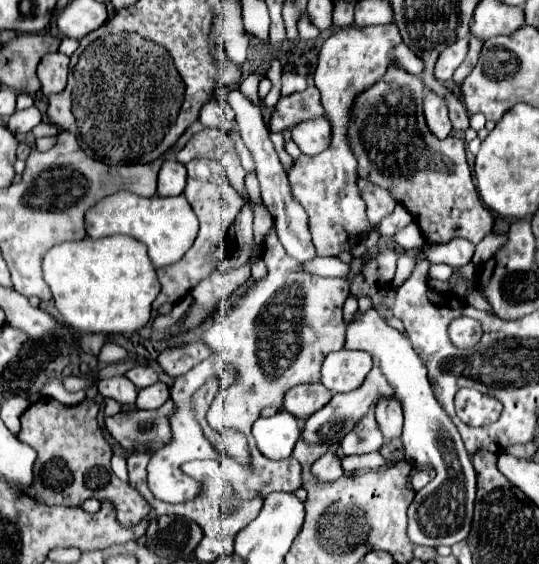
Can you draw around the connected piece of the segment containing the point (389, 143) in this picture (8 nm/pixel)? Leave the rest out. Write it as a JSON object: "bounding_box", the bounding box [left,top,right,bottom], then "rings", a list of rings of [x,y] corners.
{"bounding_box":[348,64,494,244],"rings":[[[390,64],[384,78],[370,86],[356,98],[348,124],[348,144],[352,154],[358,160],[358,178],[364,178],[380,188],[386,188],[396,202],[400,202],[414,216],[422,228],[428,242],[448,242],[452,238],[468,238],[472,244],[478,244],[494,226],[494,216],[484,208],[466,162],[464,140],[448,136],[438,140],[426,124],[422,112],[422,100],[426,86],[422,78],[408,74],[406,70]]]}

